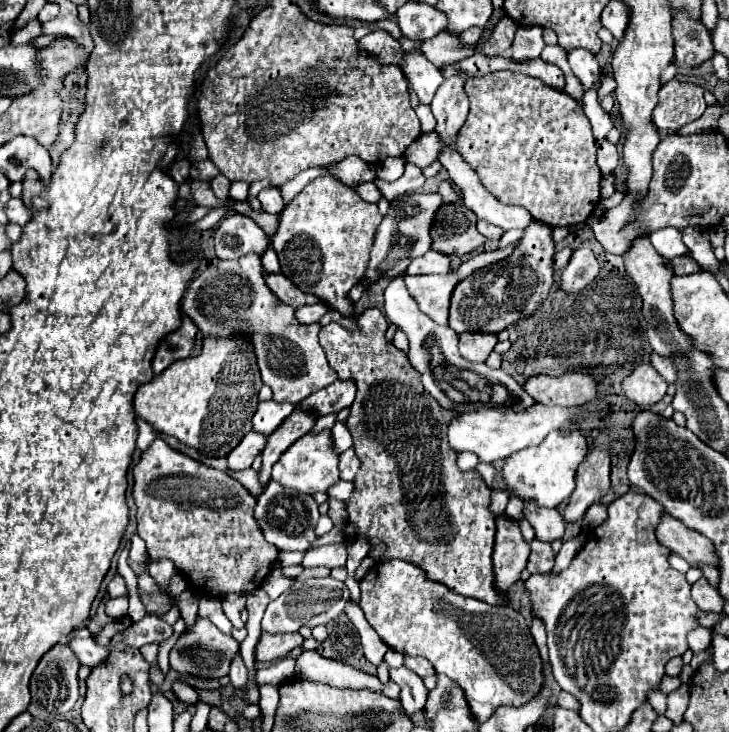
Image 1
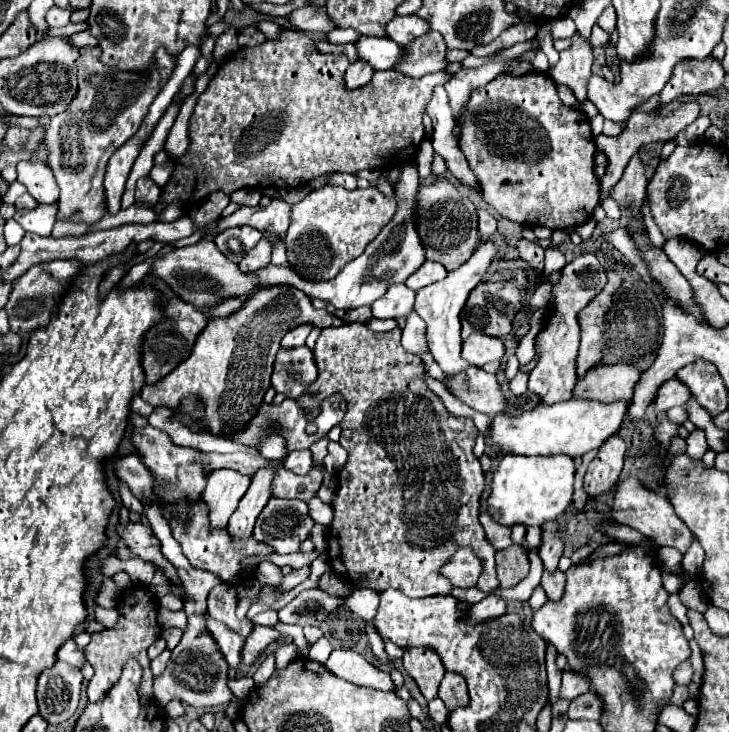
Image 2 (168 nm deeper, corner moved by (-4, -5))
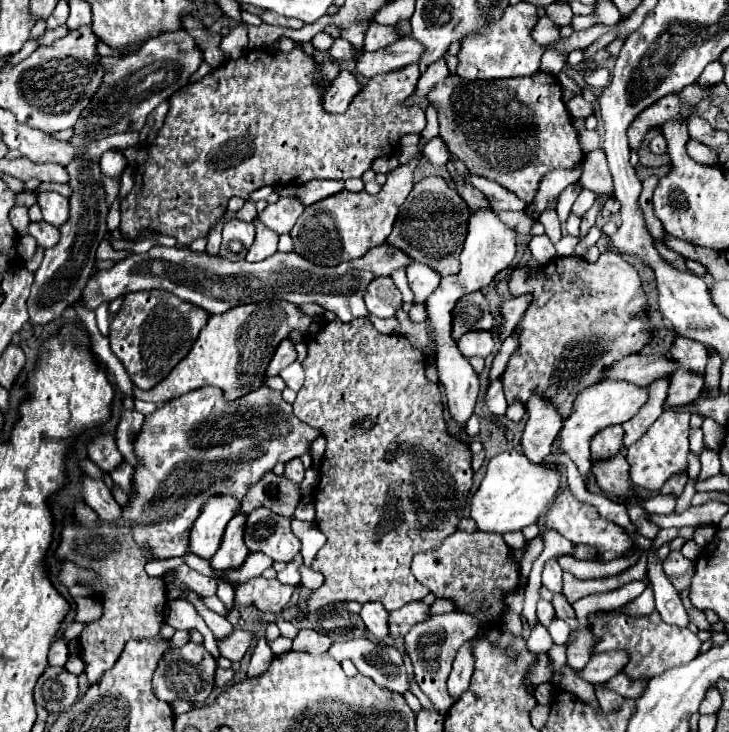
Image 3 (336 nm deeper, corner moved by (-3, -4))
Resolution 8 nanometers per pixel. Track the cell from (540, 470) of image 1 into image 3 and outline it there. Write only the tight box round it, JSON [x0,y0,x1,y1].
[471,450,561,534]

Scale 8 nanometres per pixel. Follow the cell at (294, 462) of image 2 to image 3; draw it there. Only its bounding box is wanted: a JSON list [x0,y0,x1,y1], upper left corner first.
[285,460,305,482]

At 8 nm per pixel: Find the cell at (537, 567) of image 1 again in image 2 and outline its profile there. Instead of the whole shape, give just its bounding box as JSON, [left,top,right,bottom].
[540,569,566,601]

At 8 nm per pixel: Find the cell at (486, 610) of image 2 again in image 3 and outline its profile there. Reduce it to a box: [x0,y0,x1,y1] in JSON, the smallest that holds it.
[405,612,485,714]

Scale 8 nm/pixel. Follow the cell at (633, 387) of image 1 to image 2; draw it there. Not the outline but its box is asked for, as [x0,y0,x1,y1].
[654,379,690,411]

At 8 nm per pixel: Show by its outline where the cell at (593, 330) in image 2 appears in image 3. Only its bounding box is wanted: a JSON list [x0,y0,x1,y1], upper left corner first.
[501,250,655,420]

